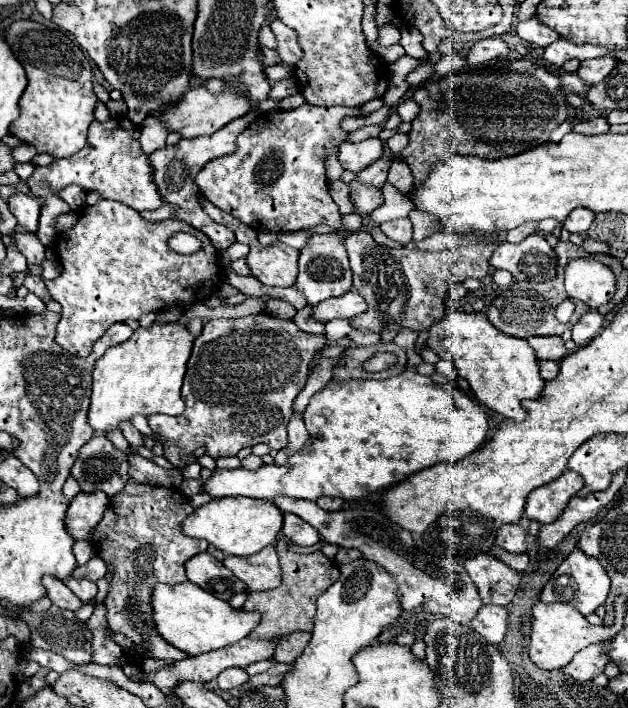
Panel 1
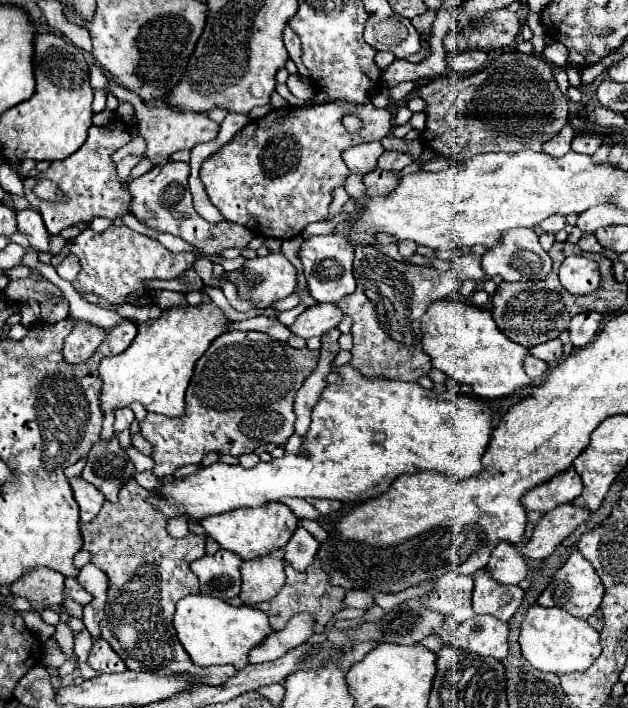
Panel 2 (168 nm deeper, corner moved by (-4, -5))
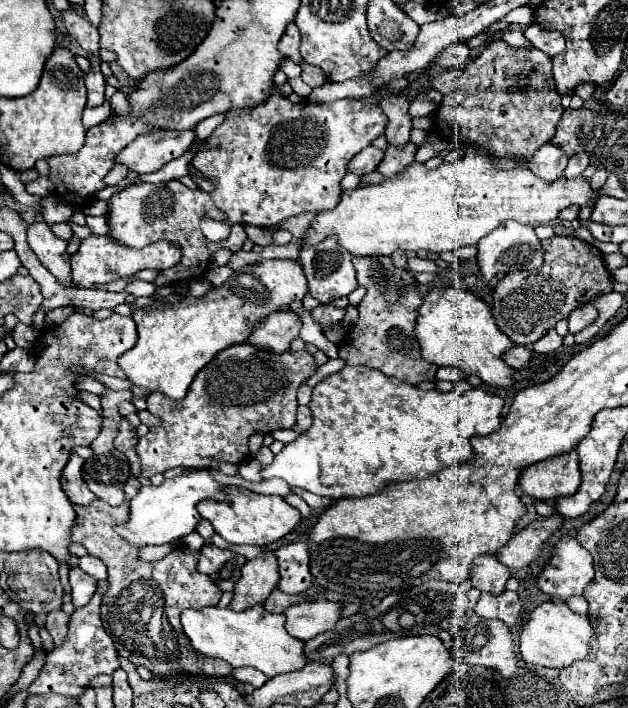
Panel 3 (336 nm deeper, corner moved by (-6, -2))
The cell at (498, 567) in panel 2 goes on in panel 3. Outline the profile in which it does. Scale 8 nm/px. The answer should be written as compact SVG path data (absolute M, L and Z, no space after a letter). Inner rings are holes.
M484 553L474 559L470 581L476 589L488 591L492 595L500 595L510 577L512 577L512 571L506 569L506 565L502 565L496 555Z

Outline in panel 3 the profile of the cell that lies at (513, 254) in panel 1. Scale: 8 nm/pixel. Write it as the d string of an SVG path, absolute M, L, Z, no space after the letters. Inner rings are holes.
M506 221L504 225L490 231L478 243L478 263L480 263L480 273L486 279L492 279L496 273L534 271L534 269L540 269L544 263L544 249L542 249L540 239L536 237L532 227L518 225L516 221Z

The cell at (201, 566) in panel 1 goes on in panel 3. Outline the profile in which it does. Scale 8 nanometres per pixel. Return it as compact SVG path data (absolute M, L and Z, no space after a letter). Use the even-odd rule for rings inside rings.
M204 545L198 557L198 571L206 573L222 591L234 591L244 563L246 559L238 553L218 549L216 545Z

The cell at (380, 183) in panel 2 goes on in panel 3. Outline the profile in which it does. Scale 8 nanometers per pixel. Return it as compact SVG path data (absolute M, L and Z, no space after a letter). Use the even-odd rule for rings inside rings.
M412 143L406 145L406 149L390 149L388 147L386 155L384 155L384 159L376 171L382 173L386 179L392 179L398 173L402 173L414 161L414 153L416 153L416 147Z

